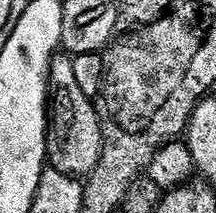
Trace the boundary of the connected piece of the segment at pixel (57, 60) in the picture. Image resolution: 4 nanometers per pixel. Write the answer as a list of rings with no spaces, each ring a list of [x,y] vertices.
[[[59,52],[51,59],[49,83],[49,121],[47,124],[47,156],[50,169],[72,176],[90,176],[99,167],[103,155],[103,125],[99,122],[96,103],[77,85],[73,73],[73,57]]]

